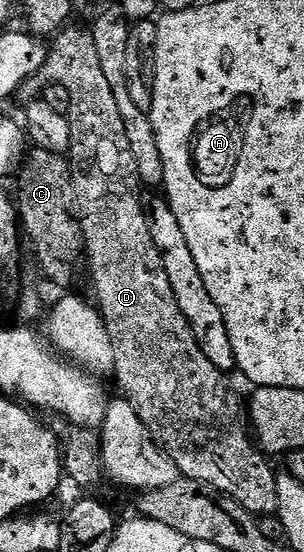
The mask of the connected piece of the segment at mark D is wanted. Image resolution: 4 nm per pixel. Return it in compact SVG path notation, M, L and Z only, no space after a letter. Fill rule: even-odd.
M75 25L66 26L56 34L54 41L50 44L46 52L46 59L43 67L36 72L35 76L28 77L16 92L16 98L20 99L20 104L26 105L33 101L42 98L45 90L49 86L61 86L70 92L72 106L68 111L68 119L71 123L71 147L67 154L69 159L69 167L73 170L73 182L75 183L75 199L77 200L77 211L81 223L81 233L85 236L85 252L87 254L87 262L89 261L89 269L93 272L93 285L97 288L96 300L99 302L101 317L105 321L107 331L111 335L111 343L115 351L115 363L113 364L113 373L117 381L121 384L124 400L131 403L131 407L135 407L135 411L139 415L139 419L147 427L147 431L151 435L153 442L160 447L161 452L166 453L175 463L178 474L182 478L198 481L199 483L207 483L211 487L215 487L221 493L226 493L231 499L235 499L235 503L239 503L246 511L256 515L258 518L265 519L265 516L276 514L279 507L279 487L277 479L279 476L278 470L273 470L273 465L268 456L262 453L254 434L251 432L251 422L249 419L249 411L247 408L246 398L240 397L233 390L233 385L228 381L226 370L215 367L215 363L211 363L211 359L207 359L207 355L203 355L203 351L199 347L199 343L193 334L193 328L190 327L189 321L183 315L183 311L179 311L179 303L175 299L175 291L171 291L171 279L167 279L167 271L163 267L163 259L159 255L159 251L155 247L155 239L151 239L147 235L141 237L129 237L129 233L144 234L147 229L145 222L145 209L141 206L143 196L143 186L141 176L139 175L139 167L135 163L135 155L131 155L131 143L127 143L127 127L123 123L123 115L119 112L119 105L115 100L114 92L111 91L111 83L103 76L102 65L99 63L99 57L94 45L93 34L90 30L85 30L75 27Z

